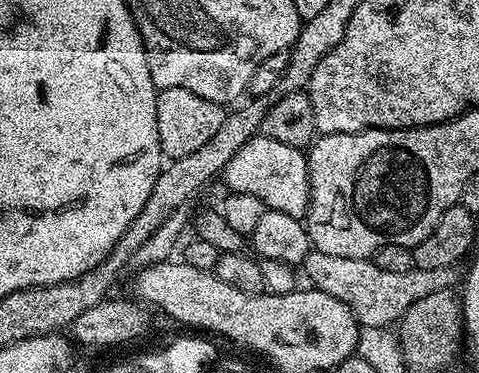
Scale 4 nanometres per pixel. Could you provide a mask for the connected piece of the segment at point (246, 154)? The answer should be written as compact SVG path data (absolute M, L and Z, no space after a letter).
M262 135L250 137L229 159L223 168L222 180L227 180L227 189L232 193L257 195L264 207L273 211L285 211L285 215L293 215L300 219L307 216L307 205L311 202L309 187L309 171L307 170L307 154L304 150L294 149L285 143L277 143L277 139L269 139Z

